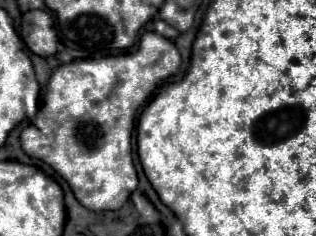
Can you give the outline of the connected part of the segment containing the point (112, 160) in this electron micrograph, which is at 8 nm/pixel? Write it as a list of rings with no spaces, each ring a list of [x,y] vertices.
[[[145,32],[141,36],[141,44],[137,52],[125,52],[117,56],[107,56],[99,60],[73,60],[69,64],[59,66],[47,84],[45,104],[37,114],[37,120],[21,132],[21,146],[31,158],[39,158],[47,162],[59,176],[67,180],[75,198],[89,210],[119,210],[136,190],[139,184],[137,172],[133,165],[131,136],[135,128],[135,112],[143,106],[161,80],[177,74],[181,66],[181,54],[175,44],[157,34]]]

